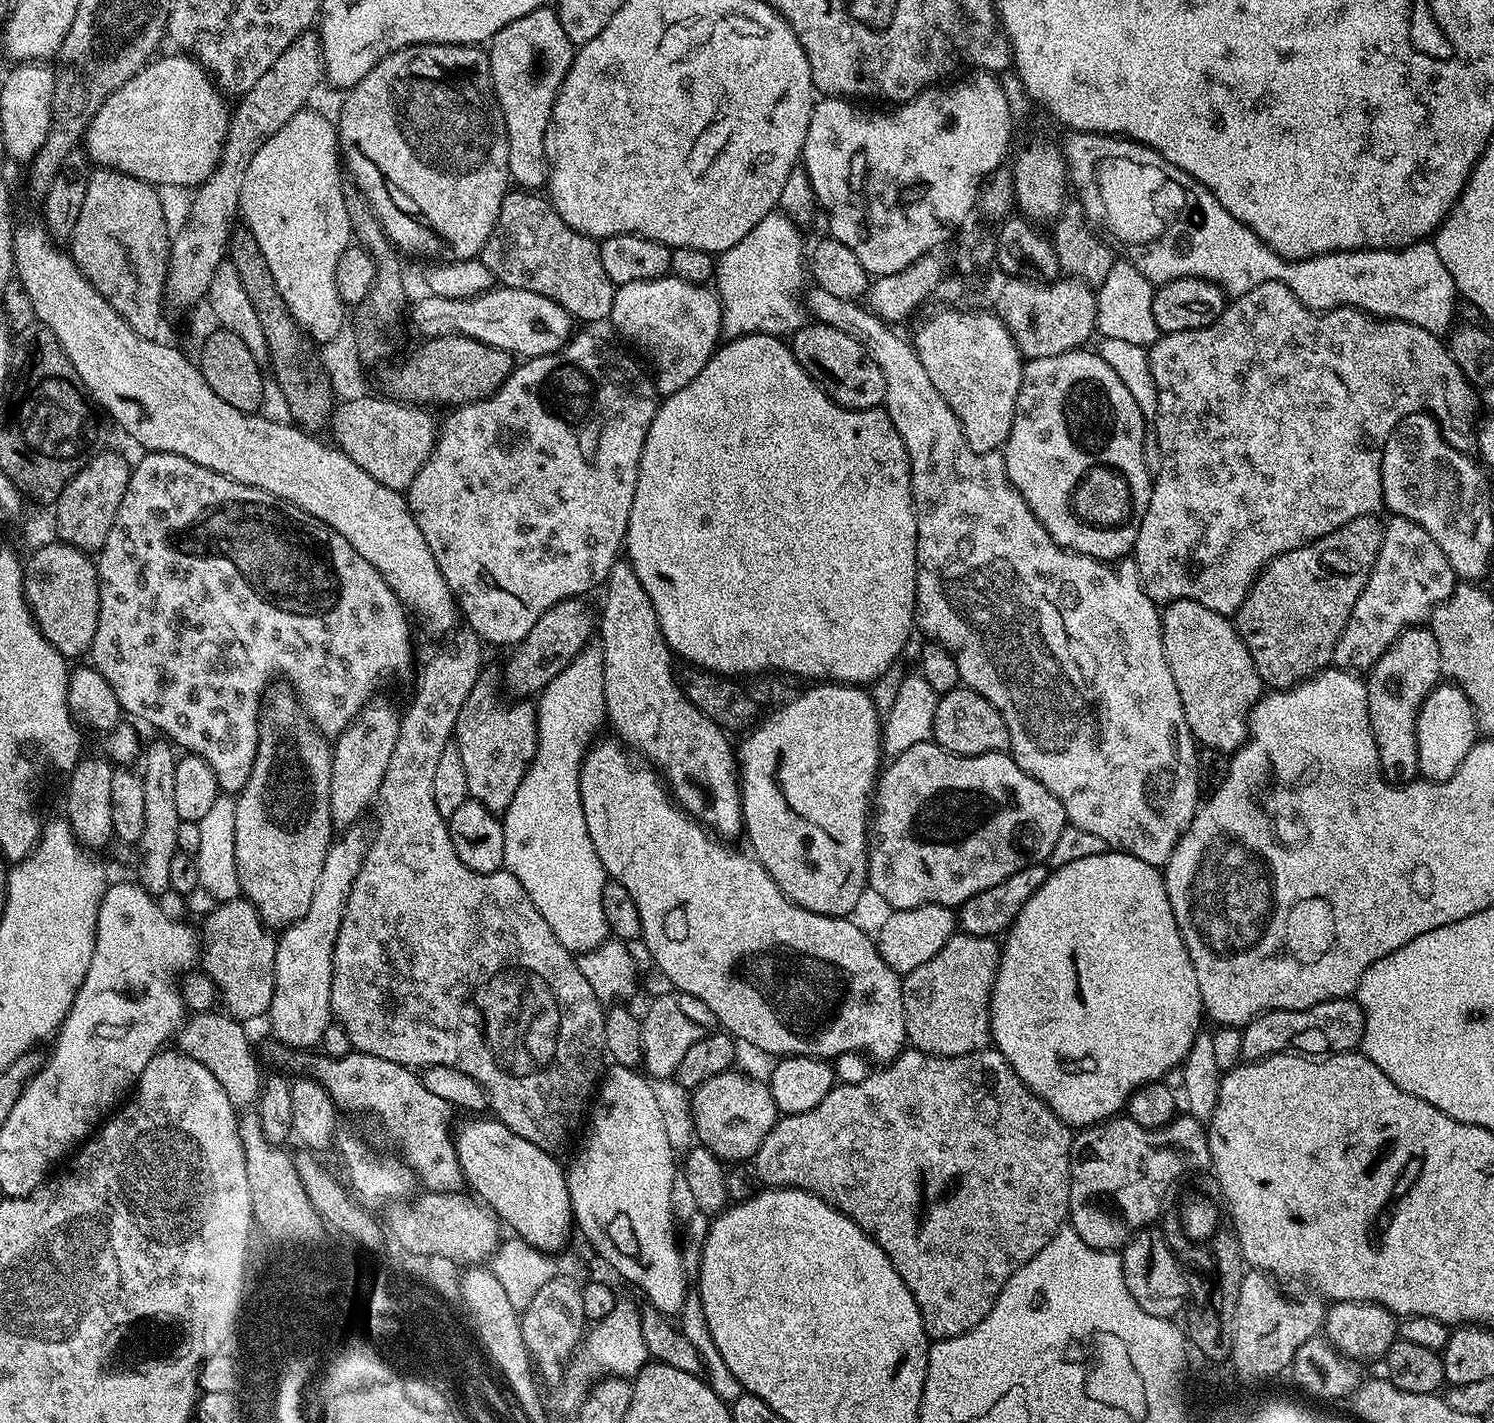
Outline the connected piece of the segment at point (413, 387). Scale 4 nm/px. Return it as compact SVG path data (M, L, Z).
M462 335L435 336L423 341L402 364L381 361L376 380L389 399L426 406L459 406L492 396L504 384L514 367L511 353L486 346Z

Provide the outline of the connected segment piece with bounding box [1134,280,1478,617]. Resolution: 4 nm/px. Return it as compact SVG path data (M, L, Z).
M1277 280L1262 282L1262 286L1254 286L1254 290L1225 303L1222 314L1210 326L1163 333L1148 348L1148 361L1158 394L1154 427L1156 448L1160 451L1160 473L1157 471L1152 481L1150 506L1146 506L1142 526L1138 528L1134 559L1146 594L1158 606L1167 606L1174 600L1193 600L1218 614L1231 617L1242 606L1256 577L1274 558L1306 546L1354 518L1375 513L1384 498L1380 477L1382 450L1386 446L1386 438L1392 433L1392 427L1403 416L1427 410L1436 417L1441 429L1446 430L1448 443L1460 452L1471 453L1476 443L1477 389L1469 383L1458 363L1454 362L1449 345L1437 333L1422 330L1422 326L1414 326L1410 322L1381 320L1379 316L1359 312L1356 308L1332 308L1329 312L1315 312L1298 302L1290 286Z

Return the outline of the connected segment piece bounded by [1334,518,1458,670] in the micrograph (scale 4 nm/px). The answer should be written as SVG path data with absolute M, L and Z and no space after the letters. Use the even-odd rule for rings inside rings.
M1396 518L1387 525L1384 545L1372 567L1372 577L1364 588L1368 592L1368 638L1346 638L1342 642L1342 654L1336 654L1335 667L1345 670L1371 669L1386 654L1386 650L1407 628L1423 625L1457 586L1456 571L1450 566L1446 554L1438 550L1438 542L1426 534L1422 526L1403 518ZM1360 640L1360 642L1358 642ZM1354 642L1354 644L1352 644ZM1350 646L1360 646L1360 654L1350 654ZM1372 654L1372 656L1370 656Z

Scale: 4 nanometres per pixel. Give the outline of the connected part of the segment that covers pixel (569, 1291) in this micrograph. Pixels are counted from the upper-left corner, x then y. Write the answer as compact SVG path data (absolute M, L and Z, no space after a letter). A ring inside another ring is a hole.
M557 1278L546 1282L531 1299L530 1304L519 1313L521 1336L528 1347L531 1363L535 1370L537 1368L544 1376L563 1377L566 1372L566 1361L573 1355L574 1349L585 1335L586 1319L582 1310L580 1291L581 1285L575 1279Z

